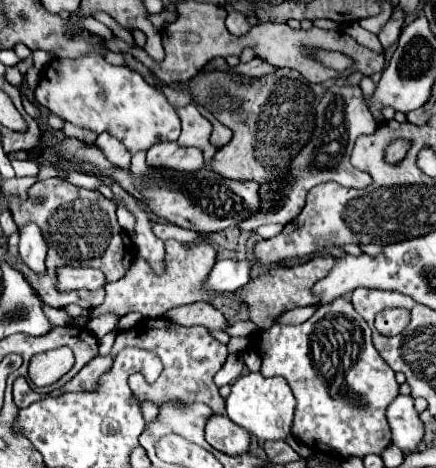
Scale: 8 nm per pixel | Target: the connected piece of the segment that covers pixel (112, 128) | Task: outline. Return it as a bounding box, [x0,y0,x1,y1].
[35,54,181,154]

